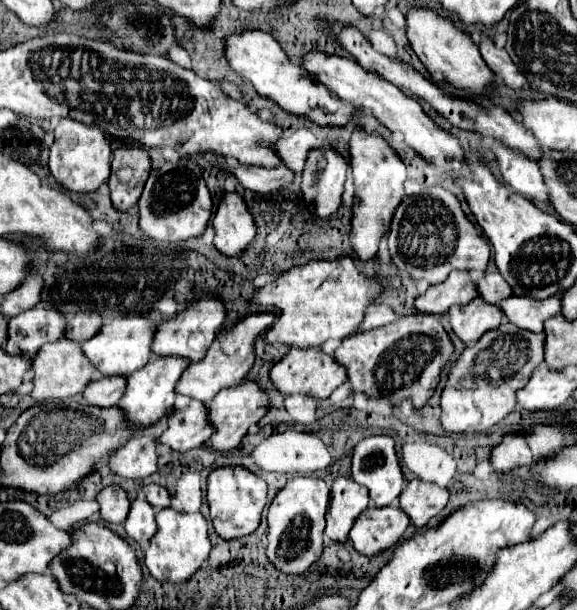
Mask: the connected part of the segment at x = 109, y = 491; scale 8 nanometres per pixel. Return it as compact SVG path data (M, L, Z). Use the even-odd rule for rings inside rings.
M107 486L97 494L97 502L101 506L99 514L105 522L109 524L123 524L127 514L129 514L129 498L125 494L125 490L117 488L117 486Z

